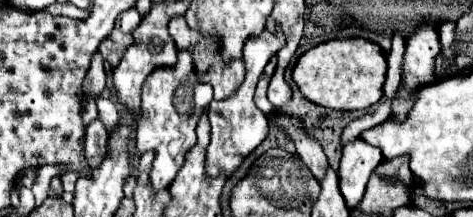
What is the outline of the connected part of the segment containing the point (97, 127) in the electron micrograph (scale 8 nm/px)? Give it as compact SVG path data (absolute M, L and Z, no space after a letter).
M95 118L89 126L87 126L87 134L85 134L85 152L87 152L87 160L89 166L95 168L103 162L105 152L107 152L107 130L101 122L101 118Z

